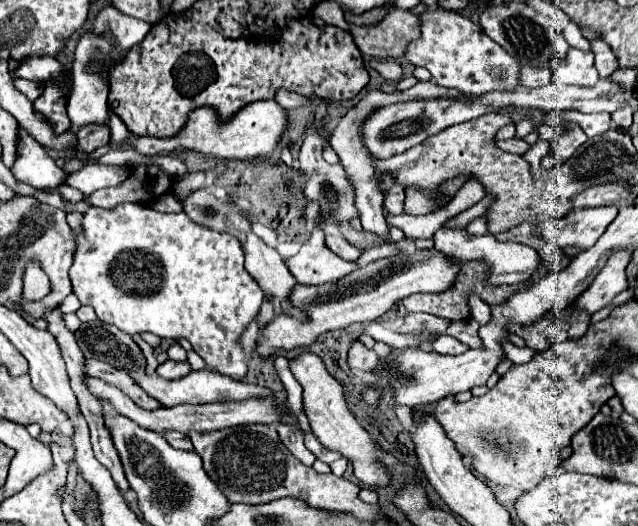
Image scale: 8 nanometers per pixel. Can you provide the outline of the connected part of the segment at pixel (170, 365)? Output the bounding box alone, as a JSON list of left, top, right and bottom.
[156,360,190,380]

